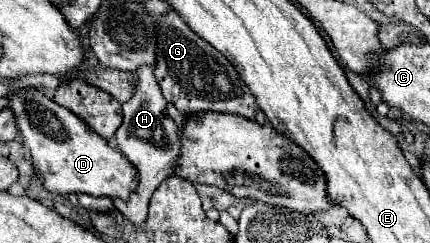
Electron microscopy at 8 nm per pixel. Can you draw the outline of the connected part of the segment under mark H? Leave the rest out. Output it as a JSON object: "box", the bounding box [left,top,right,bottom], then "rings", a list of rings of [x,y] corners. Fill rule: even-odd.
{"box":[115,67,179,225],"rings":[[[139,67],[135,71],[137,83],[135,83],[135,93],[131,95],[129,101],[123,103],[123,123],[115,133],[115,141],[123,155],[135,165],[139,171],[139,185],[137,189],[129,195],[127,201],[115,199],[115,207],[125,213],[127,219],[131,219],[135,225],[143,223],[147,215],[147,203],[157,189],[157,185],[171,175],[171,169],[177,163],[179,157],[179,139],[177,139],[177,125],[173,119],[167,115],[165,107],[167,101],[159,89],[159,83],[155,81],[153,67]]]}

